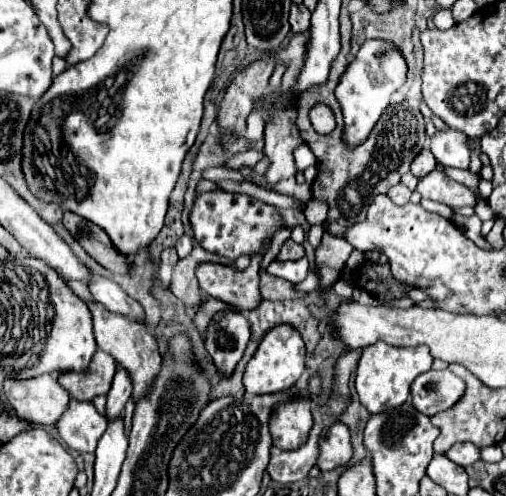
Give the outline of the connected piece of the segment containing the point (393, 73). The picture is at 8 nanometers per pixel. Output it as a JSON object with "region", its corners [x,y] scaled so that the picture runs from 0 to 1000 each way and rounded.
{"region":[[[749,77],[717,85],[698,125],[674,149],[670,169],[662,177],[662,194],[666,194],[666,206],[674,210],[678,238],[682,238],[678,286],[686,294],[706,294],[721,286],[741,246],[749,242],[757,222],[769,214],[773,190],[785,185],[800,169],[800,161],[804,161],[804,125],[781,89],[765,81],[749,81]]]}

